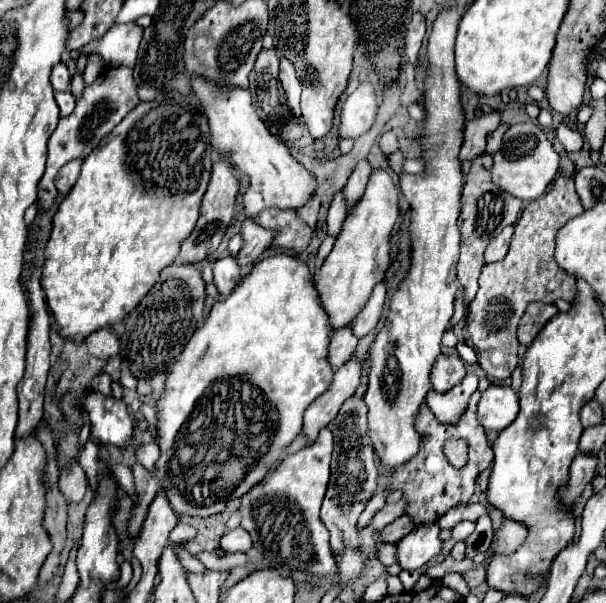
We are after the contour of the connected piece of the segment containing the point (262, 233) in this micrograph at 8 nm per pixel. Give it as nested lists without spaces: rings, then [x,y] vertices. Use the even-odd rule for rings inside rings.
[[[246,219],[242,223],[242,237],[244,237],[244,247],[240,249],[236,261],[246,271],[256,263],[256,259],[262,255],[262,251],[266,251],[270,247],[276,233],[258,225],[256,219]]]

